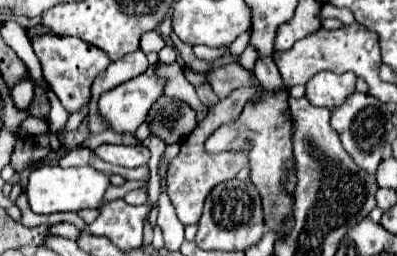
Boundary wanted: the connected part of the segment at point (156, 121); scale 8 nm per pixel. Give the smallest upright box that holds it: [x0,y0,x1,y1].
[146,96,196,144]

